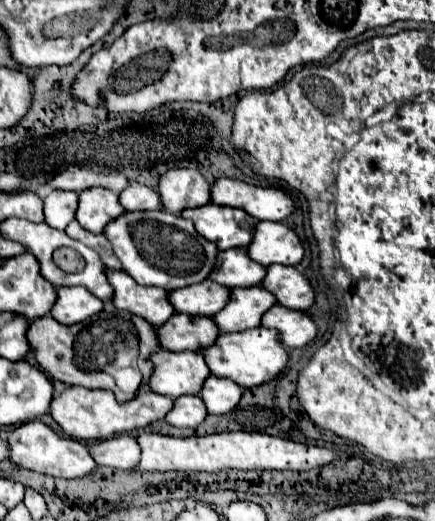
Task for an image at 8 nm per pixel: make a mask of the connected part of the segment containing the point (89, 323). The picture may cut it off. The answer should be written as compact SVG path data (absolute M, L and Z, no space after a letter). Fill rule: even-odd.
M99 312L85 322L73 324L73 326L63 326L55 322L49 314L45 314L39 320L33 320L29 330L27 330L27 340L31 346L31 352L35 354L35 360L43 368L45 374L49 374L53 380L59 380L69 386L85 386L85 388L103 388L103 390L113 390L115 394L119 392L115 386L113 376L107 374L107 368L111 360L117 358L117 352L139 352L139 370L145 378L145 384L153 372L153 364L149 362L149 354L159 348L155 328L149 326L143 318L137 318L129 312ZM131 330L139 330L139 342L133 342ZM91 360L97 362L97 368L101 366L99 372L91 372Z

